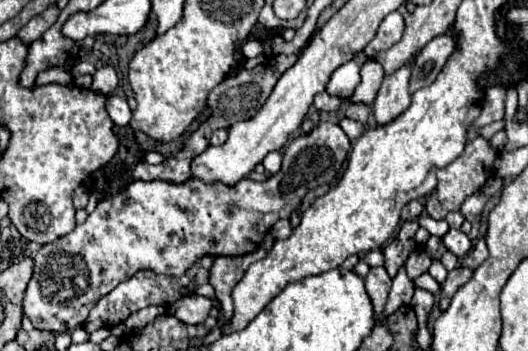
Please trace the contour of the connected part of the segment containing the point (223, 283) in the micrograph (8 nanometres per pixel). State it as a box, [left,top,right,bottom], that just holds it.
[210,248,266,318]

